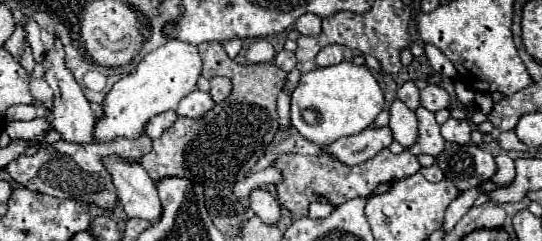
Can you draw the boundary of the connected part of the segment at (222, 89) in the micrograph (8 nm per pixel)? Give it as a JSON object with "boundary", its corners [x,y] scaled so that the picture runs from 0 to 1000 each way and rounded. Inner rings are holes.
{"boundary":[[[391,320],[387,328],[387,394],[399,427],[413,419],[428,378],[428,344],[421,320]]]}

